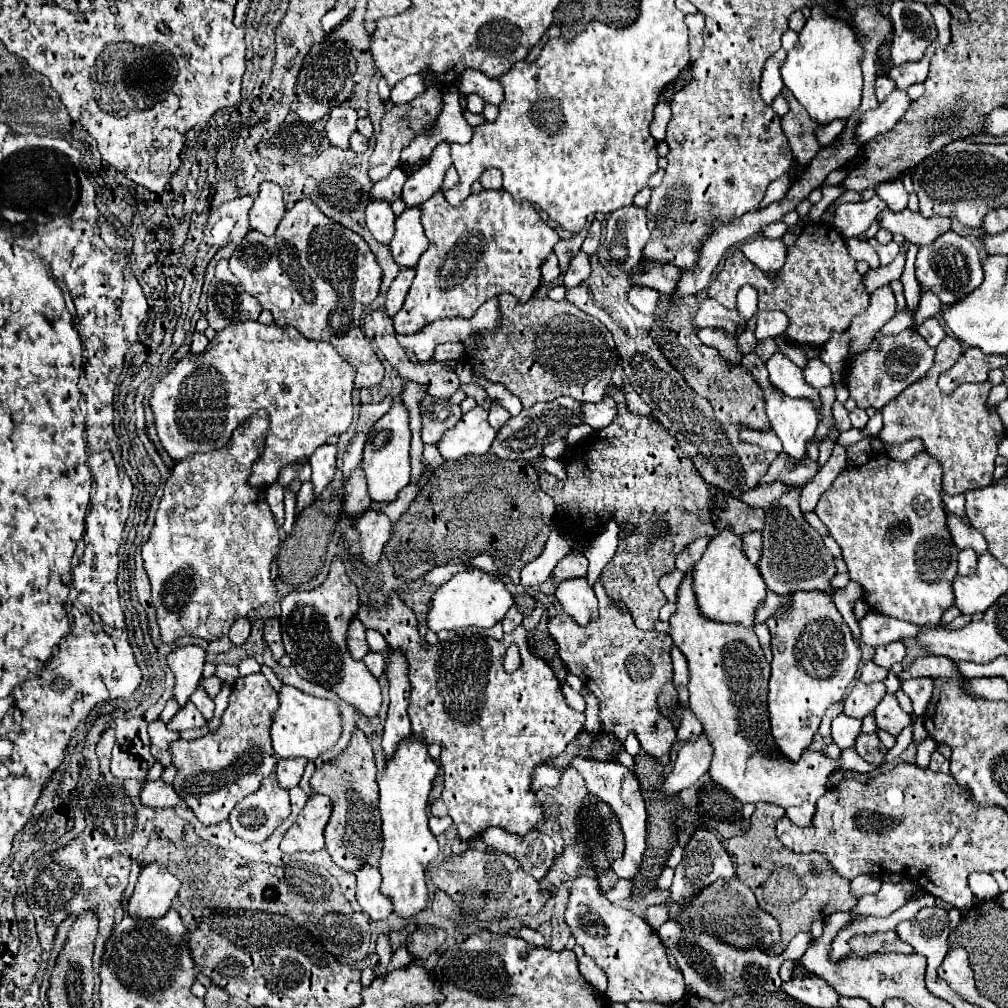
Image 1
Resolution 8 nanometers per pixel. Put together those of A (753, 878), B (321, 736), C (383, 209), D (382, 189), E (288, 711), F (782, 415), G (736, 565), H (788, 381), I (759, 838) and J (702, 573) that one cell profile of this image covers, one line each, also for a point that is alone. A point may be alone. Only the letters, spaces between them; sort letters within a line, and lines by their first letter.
A I
B E
C
D
F
G J
H

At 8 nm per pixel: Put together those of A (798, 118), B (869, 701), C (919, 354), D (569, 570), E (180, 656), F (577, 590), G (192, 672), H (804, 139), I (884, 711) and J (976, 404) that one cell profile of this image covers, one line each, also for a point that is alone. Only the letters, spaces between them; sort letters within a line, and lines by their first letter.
A H
B
C
D
E G
F
I
J

